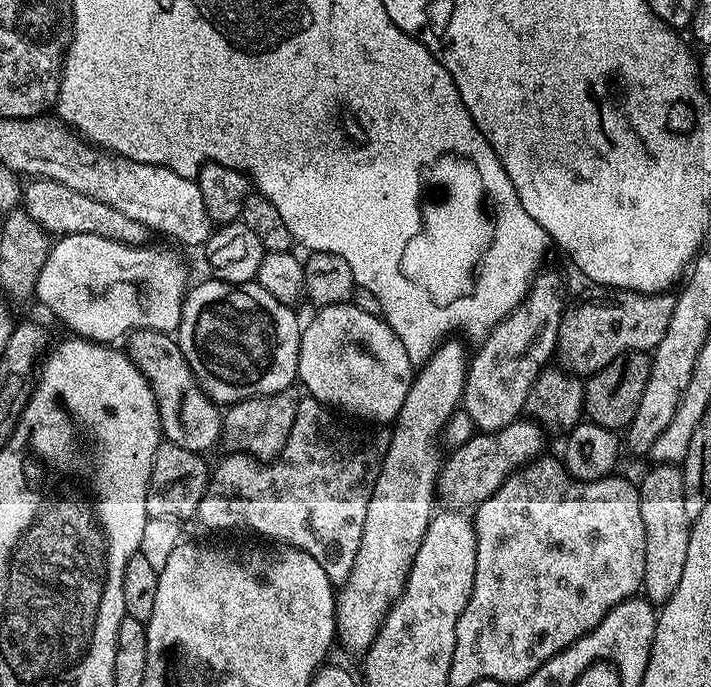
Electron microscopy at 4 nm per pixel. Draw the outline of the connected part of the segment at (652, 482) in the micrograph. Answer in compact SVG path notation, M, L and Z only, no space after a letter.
M656 464L638 480L640 489L640 509L642 510L642 526L646 526L646 570L642 592L653 605L662 606L678 590L678 582L682 582L682 570L686 567L686 549L690 547L692 521L686 514L686 498L684 497L684 474L675 464Z

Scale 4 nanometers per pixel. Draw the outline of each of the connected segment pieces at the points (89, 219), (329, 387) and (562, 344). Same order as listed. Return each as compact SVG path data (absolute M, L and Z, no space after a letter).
M32 178L27 183L22 188L23 211L37 227L53 237L98 234L102 238L110 238L123 244L142 244L149 239L147 236L150 236L150 230L142 226L142 222L122 214L122 210L114 210L114 206L106 206L106 202L98 202L98 198L78 194L78 190L70 190L70 186L62 186L62 182L57 180Z
M351 302L326 306L315 314L300 333L296 374L303 391L311 399L333 410L341 408L360 420L385 425L395 421L406 394L410 394L414 375L414 365L398 334L390 330L383 316L366 314Z
M603 286L591 290L589 296L582 297L573 308L571 305L565 311L556 339L562 352L564 348L563 363L581 378L602 370L602 366L610 366L610 362L623 352L655 350L658 342L662 342L662 334L666 334L666 328L670 326L676 305L676 296L668 290L629 292L626 288Z

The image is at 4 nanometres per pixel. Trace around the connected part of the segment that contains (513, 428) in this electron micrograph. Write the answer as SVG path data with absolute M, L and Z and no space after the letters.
M521 418L515 420L510 426L506 426L497 432L480 432L472 436L470 442L463 444L461 448L451 453L452 457L443 461L438 481L438 492L441 497L453 500L453 505L468 506L473 502L479 502L490 498L503 486L513 474L520 471L526 464L531 464L545 451L545 429L539 423L531 419Z

